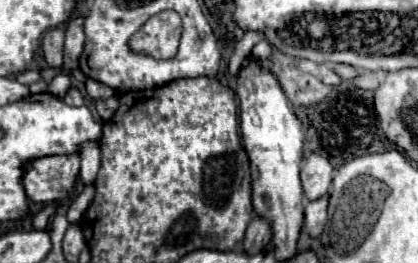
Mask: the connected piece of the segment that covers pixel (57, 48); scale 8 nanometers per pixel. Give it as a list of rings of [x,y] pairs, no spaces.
[[[51,29],[43,35],[43,53],[51,67],[61,69],[63,65],[63,43],[65,43],[65,29]]]

